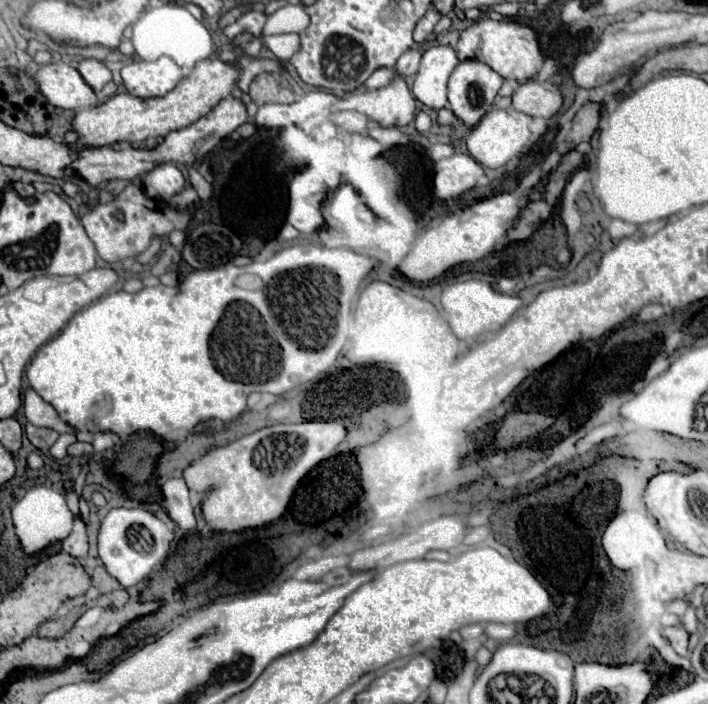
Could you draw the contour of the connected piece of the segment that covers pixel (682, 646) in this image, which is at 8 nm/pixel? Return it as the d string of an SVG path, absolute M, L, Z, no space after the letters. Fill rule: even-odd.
M676 626L676 628L666 628L664 630L664 636L670 640L672 648L680 654L680 656L686 656L688 654L688 634L684 630L684 626Z

